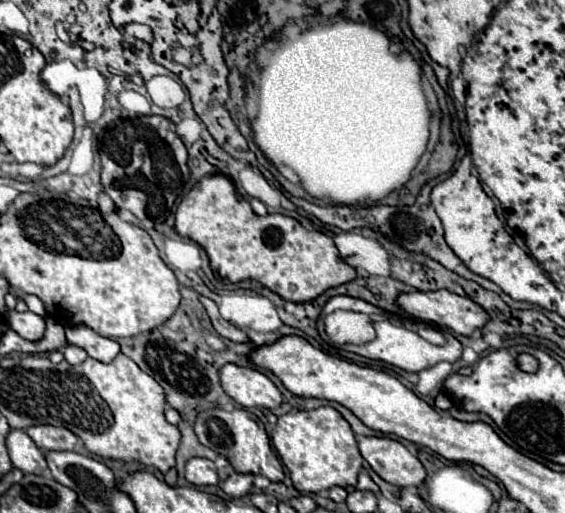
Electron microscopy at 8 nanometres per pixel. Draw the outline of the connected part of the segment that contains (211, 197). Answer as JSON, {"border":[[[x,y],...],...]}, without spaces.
{"border":[[[206,175],[202,177],[180,201],[176,209],[176,223],[174,229],[180,237],[188,237],[194,243],[198,243],[208,259],[214,273],[218,273],[222,279],[228,279],[232,283],[240,283],[244,279],[254,279],[262,283],[266,289],[278,293],[282,299],[292,303],[306,303],[316,299],[326,289],[344,285],[356,277],[356,269],[348,263],[342,263],[338,249],[332,241],[332,237],[320,233],[320,231],[306,231],[296,219],[286,215],[264,215],[258,217],[246,199],[242,199],[236,193],[234,183],[226,175]]]}

